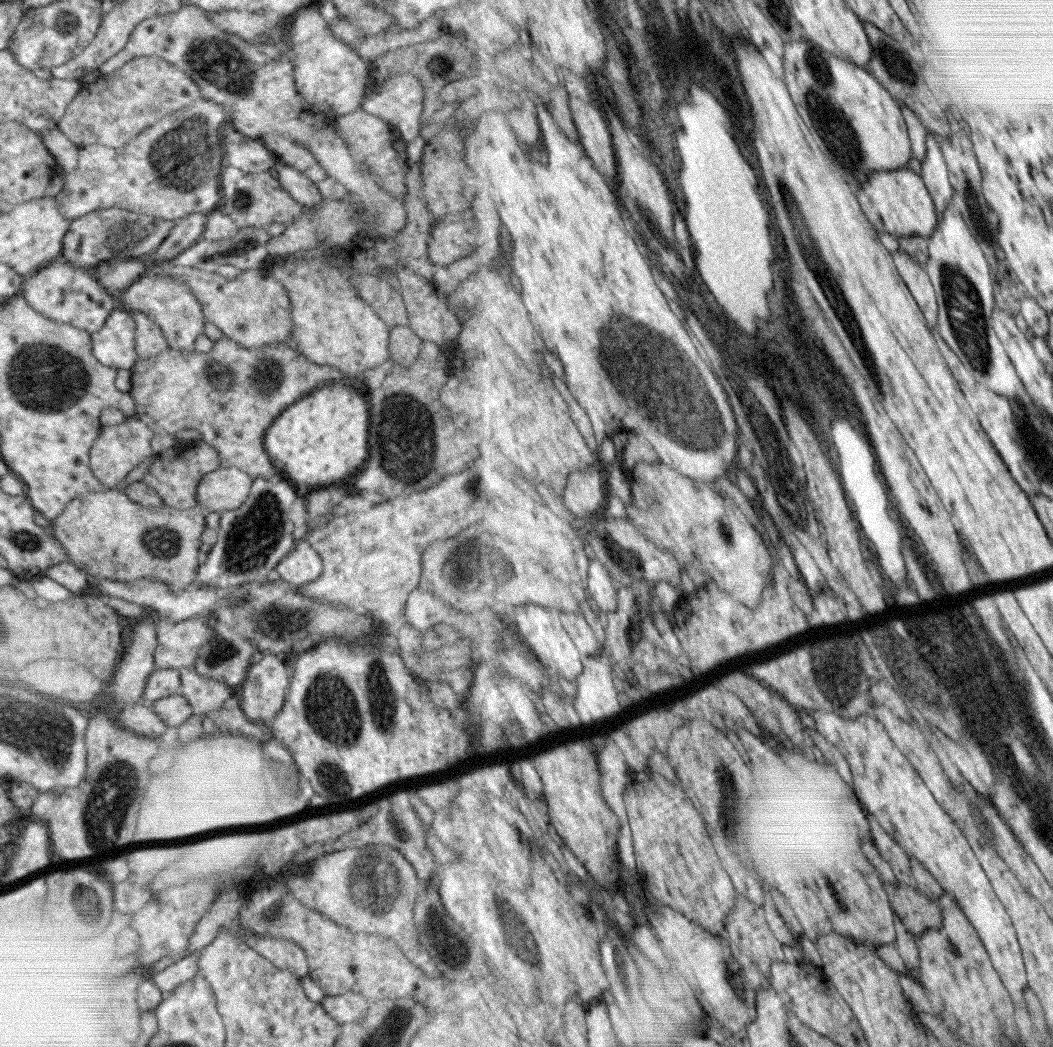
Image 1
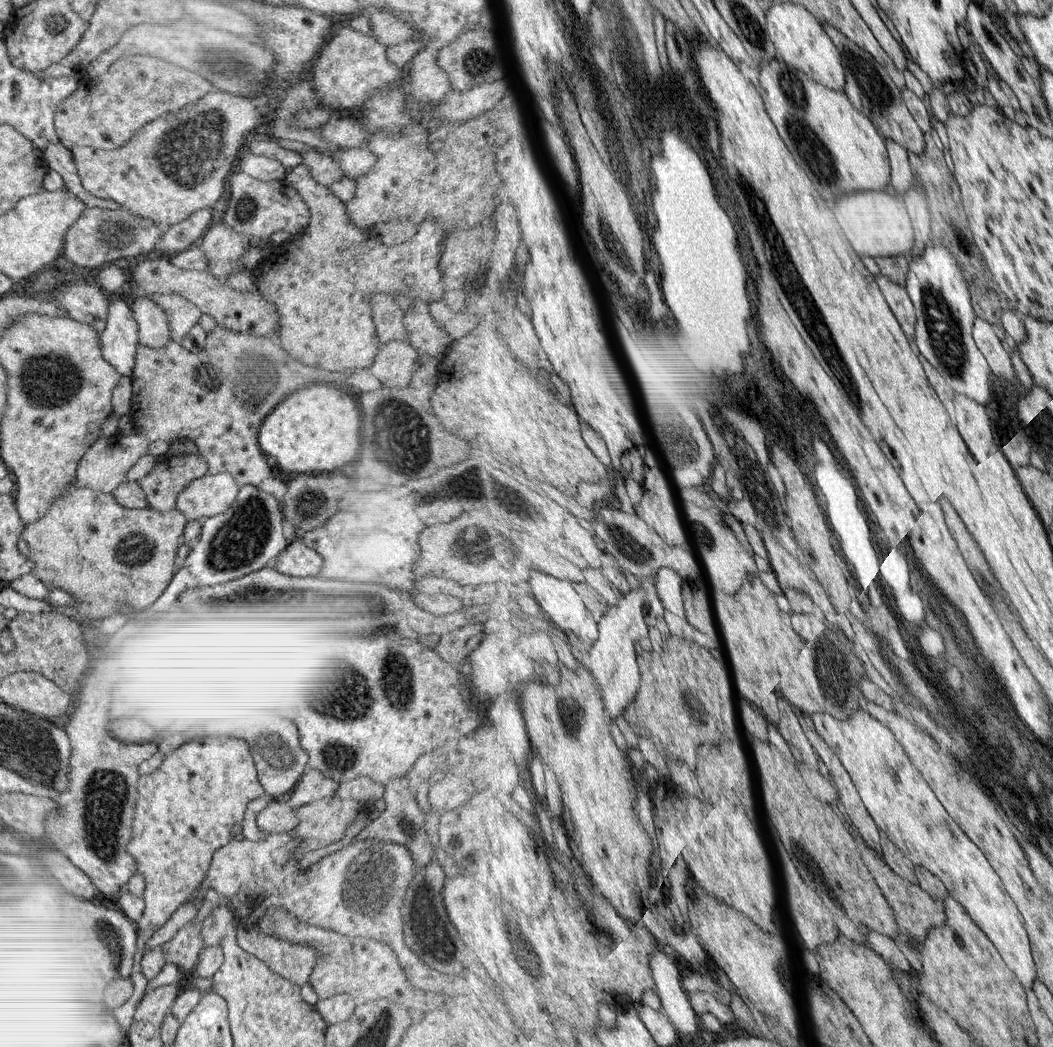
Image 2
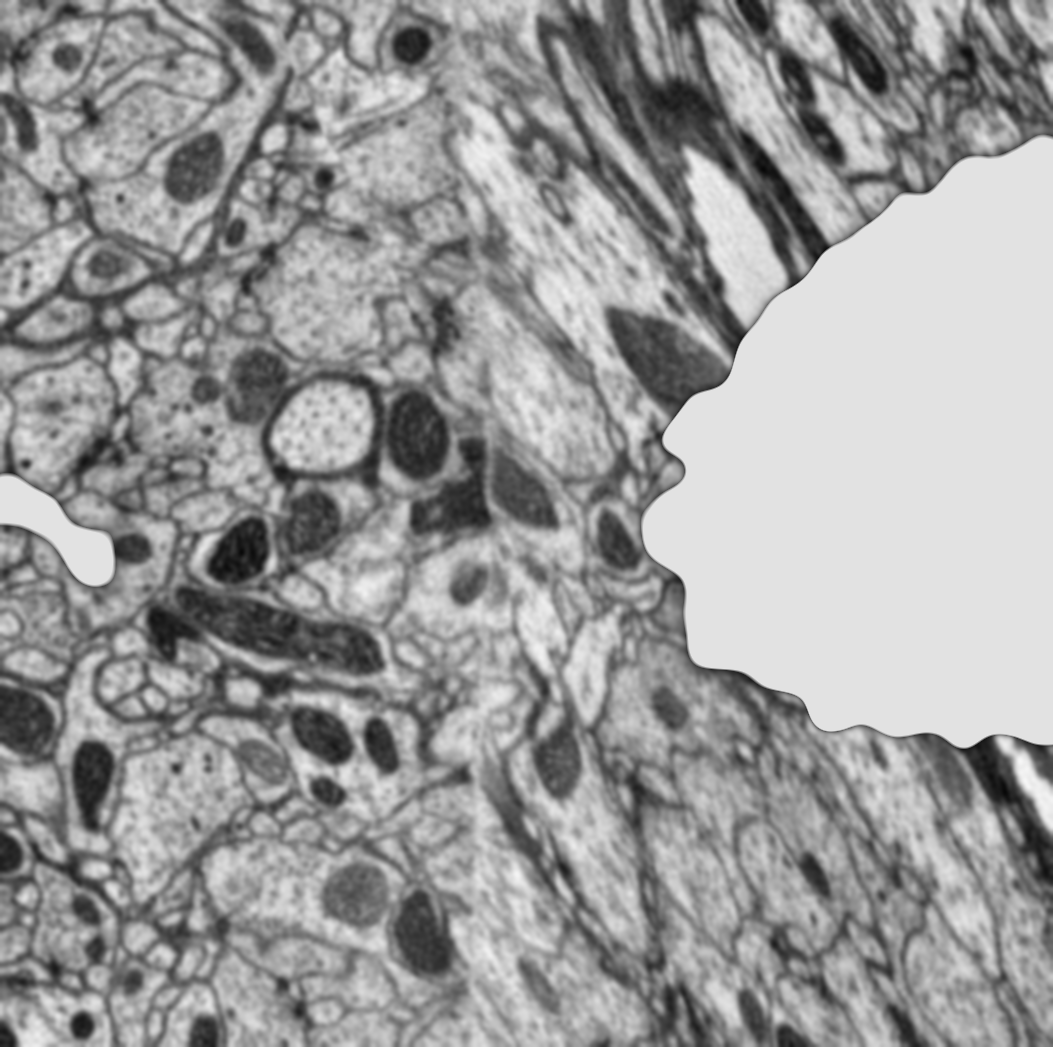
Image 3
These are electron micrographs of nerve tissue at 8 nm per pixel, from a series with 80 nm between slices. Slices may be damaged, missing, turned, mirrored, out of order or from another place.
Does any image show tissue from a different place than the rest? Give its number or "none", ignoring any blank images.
none

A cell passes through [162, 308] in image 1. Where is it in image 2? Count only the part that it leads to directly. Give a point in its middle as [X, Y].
[181, 314]

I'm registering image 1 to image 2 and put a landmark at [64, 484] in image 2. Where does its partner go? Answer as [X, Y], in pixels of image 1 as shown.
[78, 478]

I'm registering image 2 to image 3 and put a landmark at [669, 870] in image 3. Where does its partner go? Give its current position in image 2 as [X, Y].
[706, 848]

